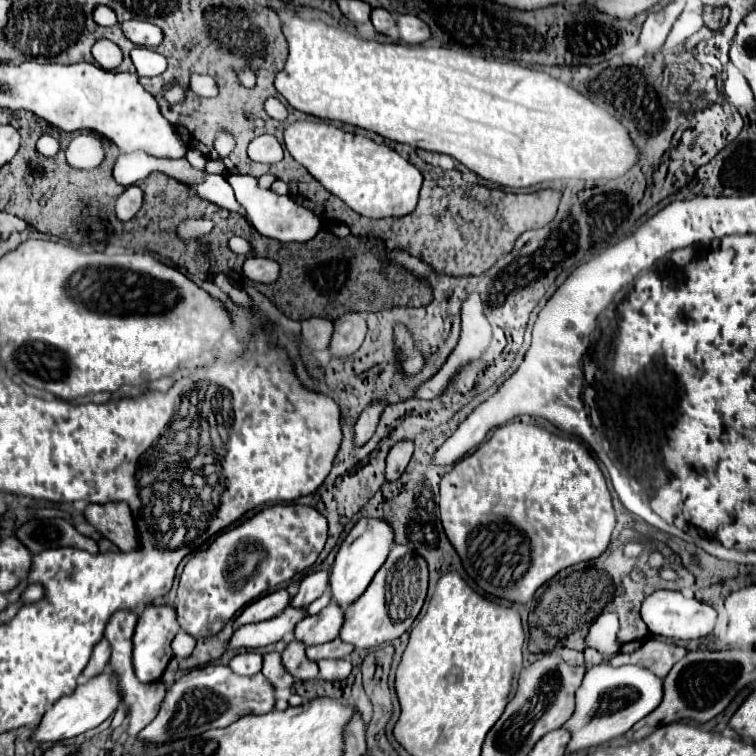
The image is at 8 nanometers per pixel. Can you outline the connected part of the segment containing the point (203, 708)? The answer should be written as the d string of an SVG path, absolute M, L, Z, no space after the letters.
M207 664L203 668L193 668L191 672L183 674L167 690L167 696L161 702L157 718L139 732L137 740L163 746L167 742L175 742L181 738L199 736L209 728L225 728L247 714L271 712L273 706L275 706L275 692L267 684L263 674L237 676L229 666Z

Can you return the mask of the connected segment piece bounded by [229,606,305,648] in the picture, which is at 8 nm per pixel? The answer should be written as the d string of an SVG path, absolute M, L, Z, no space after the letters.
M285 608L283 614L265 620L265 622L257 622L257 624L245 624L241 628L235 630L229 648L259 648L259 646L267 646L273 642L279 642L285 638L285 634L291 634L295 624L305 618L303 610L297 608Z

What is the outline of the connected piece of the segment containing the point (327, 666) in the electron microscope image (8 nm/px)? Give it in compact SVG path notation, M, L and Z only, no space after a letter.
M341 658L341 660L321 660L319 662L319 676L321 680L333 682L333 680L345 680L349 676L351 668L349 668L349 660Z

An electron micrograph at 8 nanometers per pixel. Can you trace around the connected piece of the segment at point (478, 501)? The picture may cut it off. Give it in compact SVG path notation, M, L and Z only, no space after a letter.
M523 422L503 424L473 454L453 466L441 480L439 512L443 530L459 552L467 574L481 590L511 602L527 602L559 570L599 558L607 550L617 522L605 476L589 450L577 438L551 434Z

